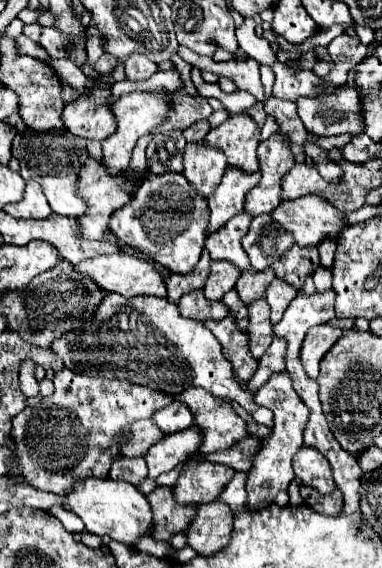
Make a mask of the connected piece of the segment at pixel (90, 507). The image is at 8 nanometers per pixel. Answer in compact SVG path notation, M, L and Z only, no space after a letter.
M112 478L106 480L86 480L78 490L72 490L68 496L66 508L76 512L82 522L86 524L86 530L98 536L110 536L112 540L118 540L126 546L132 546L136 540L144 536L152 536L154 516L152 508L148 504L148 498L144 492L140 492L136 486L128 482L114 482Z

